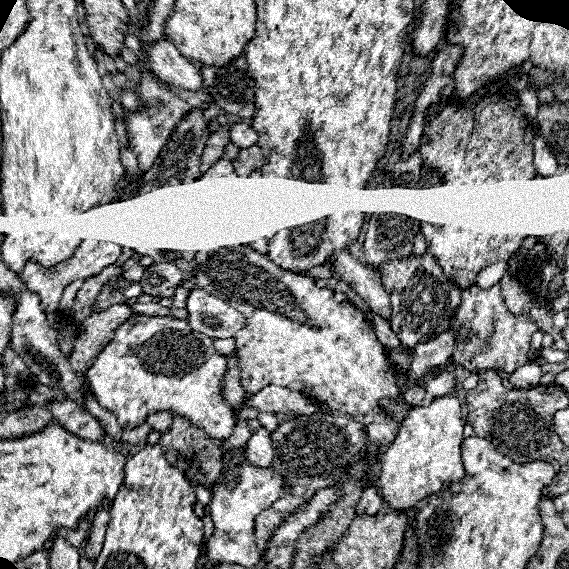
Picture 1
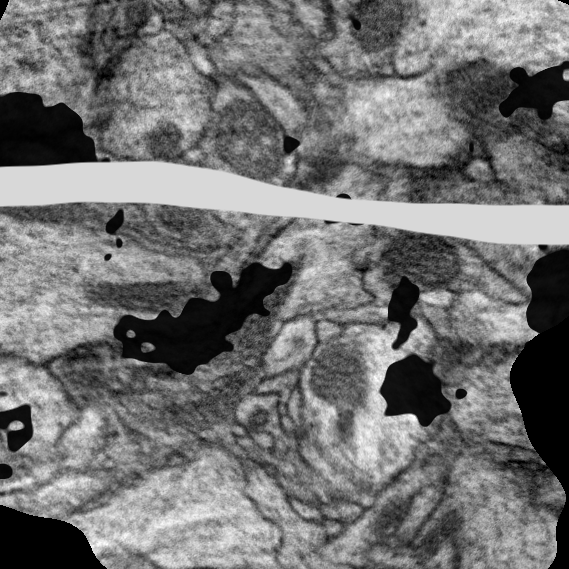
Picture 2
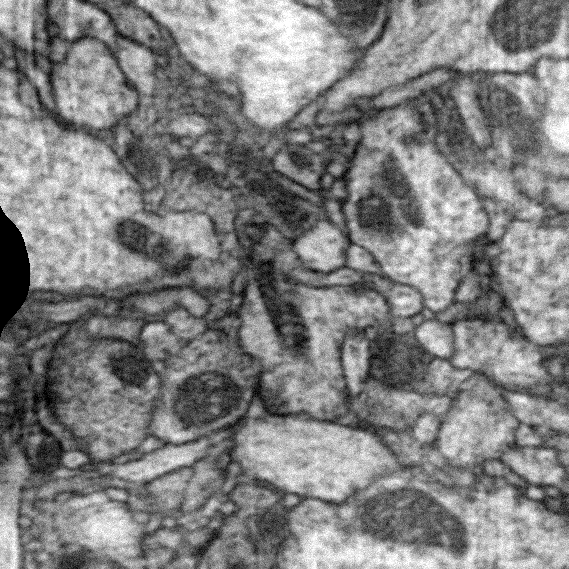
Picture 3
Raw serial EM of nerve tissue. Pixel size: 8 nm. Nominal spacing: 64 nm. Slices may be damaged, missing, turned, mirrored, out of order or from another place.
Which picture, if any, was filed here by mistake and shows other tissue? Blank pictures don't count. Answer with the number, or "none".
none

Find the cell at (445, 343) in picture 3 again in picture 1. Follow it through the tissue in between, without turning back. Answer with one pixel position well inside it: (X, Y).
(260, 449)

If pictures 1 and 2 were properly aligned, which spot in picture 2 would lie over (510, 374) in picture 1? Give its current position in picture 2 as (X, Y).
(314, 29)

